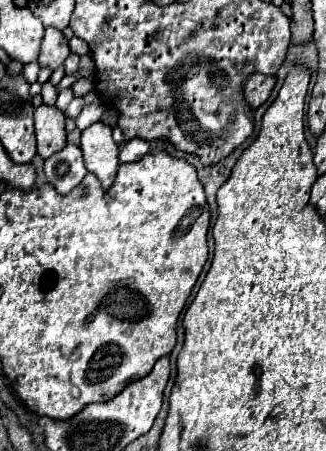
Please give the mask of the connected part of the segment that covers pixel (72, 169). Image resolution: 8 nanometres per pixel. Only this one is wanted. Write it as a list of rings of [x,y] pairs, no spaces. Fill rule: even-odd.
[[[66,142],[60,152],[54,152],[44,160],[44,174],[60,194],[68,194],[72,188],[76,188],[86,174],[80,146]]]

